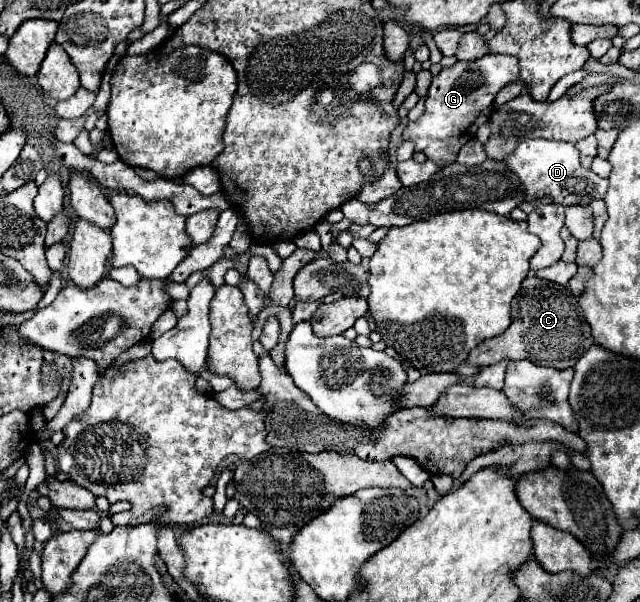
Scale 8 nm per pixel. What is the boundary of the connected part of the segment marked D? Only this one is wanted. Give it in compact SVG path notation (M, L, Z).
M527 139L521 141L513 153L505 157L505 163L511 171L517 173L525 185L527 201L539 199L543 195L551 197L559 205L589 205L593 199L601 199L607 193L609 181L591 173L591 169L581 167L579 151L573 143L549 141L549 139Z

